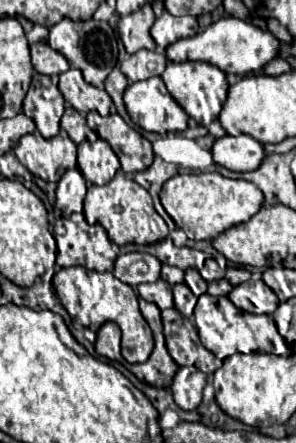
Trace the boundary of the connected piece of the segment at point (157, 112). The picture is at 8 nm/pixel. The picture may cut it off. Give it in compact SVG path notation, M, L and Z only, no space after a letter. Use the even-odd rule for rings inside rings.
M160 76L130 84L124 92L124 104L132 122L146 132L164 136L188 128L188 114L168 94Z

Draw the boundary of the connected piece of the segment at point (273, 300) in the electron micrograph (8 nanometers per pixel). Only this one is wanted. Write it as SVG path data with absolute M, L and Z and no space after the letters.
M250 278L248 282L234 286L228 298L240 310L252 314L272 314L278 306L278 296L260 278Z

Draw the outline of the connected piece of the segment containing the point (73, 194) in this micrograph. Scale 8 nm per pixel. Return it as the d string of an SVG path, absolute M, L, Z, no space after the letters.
M68 170L56 188L56 206L70 216L74 212L82 212L82 202L86 196L86 180L78 170Z

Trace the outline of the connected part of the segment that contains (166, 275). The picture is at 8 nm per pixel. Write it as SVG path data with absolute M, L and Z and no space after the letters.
M164 264L160 278L174 286L174 284L178 284L178 282L184 282L184 270L180 270L180 268L176 268L176 266L170 266L170 264Z

